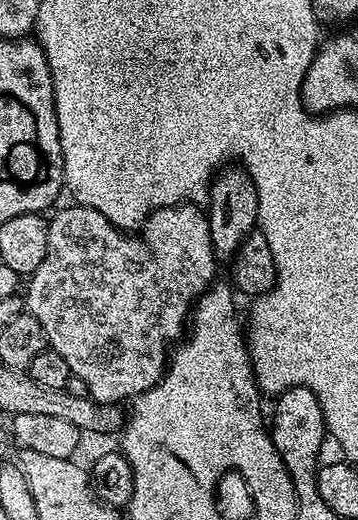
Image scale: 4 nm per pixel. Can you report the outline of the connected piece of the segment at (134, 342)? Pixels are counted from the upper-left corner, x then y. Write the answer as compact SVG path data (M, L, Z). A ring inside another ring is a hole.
M70 203L67 209L60 210L55 217L51 216L49 222L48 255L44 255L44 263L40 263L40 267L36 267L36 271L29 274L28 281L30 281L30 286L27 289L25 286L24 289L25 308L40 323L40 327L46 336L47 346L54 349L56 355L62 356L68 362L71 374L84 379L84 383L87 384L89 397L93 401L99 401L105 405L129 402L131 399L139 397L144 391L151 389L162 378L168 364L168 349L166 353L166 345L171 344L170 346L173 346L187 332L188 322L191 320L192 310L198 298L215 284L214 272L217 271L220 265L214 255L207 214L194 203L164 205L162 208L154 210L146 218L146 221L140 227L142 237L134 237L138 235L131 235L129 232L116 228L107 217L100 215L100 211L77 203Z

